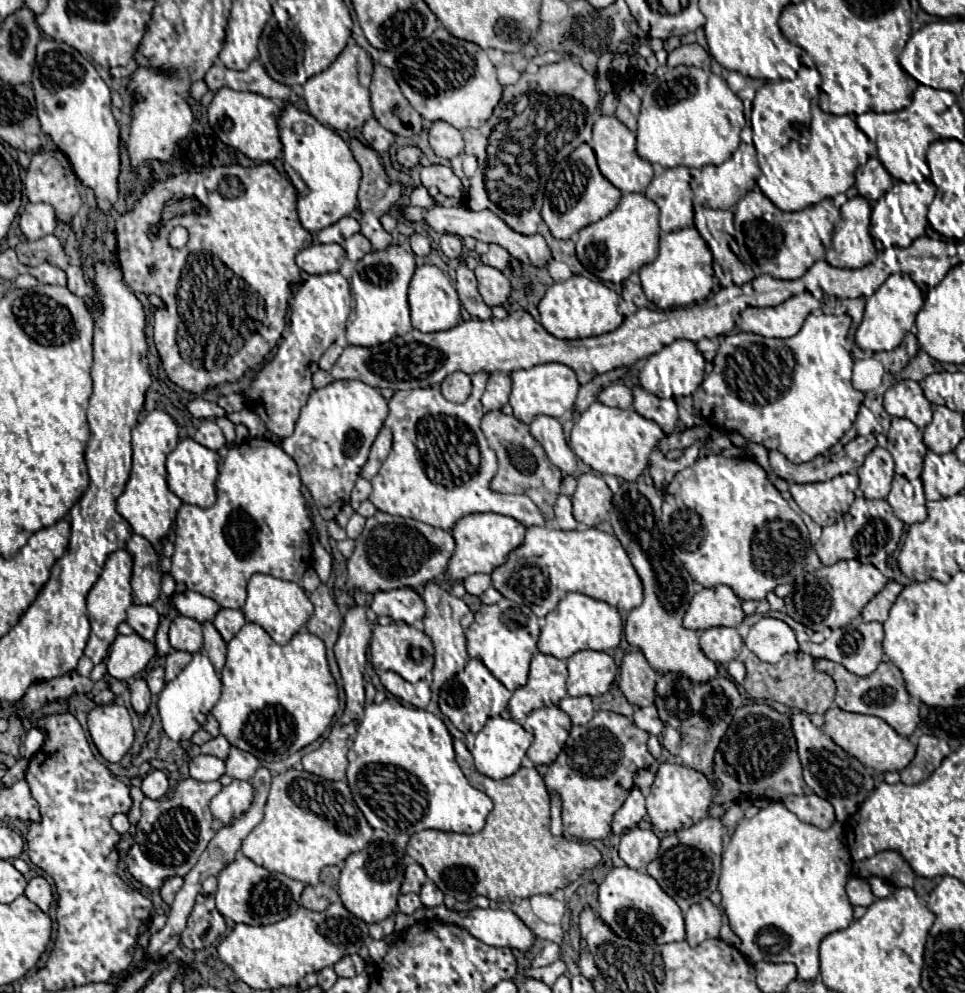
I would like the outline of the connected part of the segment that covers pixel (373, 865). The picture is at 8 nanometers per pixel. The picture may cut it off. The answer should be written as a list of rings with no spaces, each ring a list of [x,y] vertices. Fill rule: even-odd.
[[[370,841],[362,851],[352,853],[344,861],[344,869],[340,873],[340,889],[338,895],[348,911],[366,923],[384,921],[388,915],[396,911],[396,901],[400,895],[400,887],[404,881],[404,863],[396,853],[396,847],[388,841]]]

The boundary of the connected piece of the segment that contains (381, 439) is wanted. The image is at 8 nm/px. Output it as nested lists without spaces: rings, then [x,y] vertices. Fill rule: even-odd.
[[[382,427],[380,433],[378,433],[378,437],[376,437],[376,441],[372,443],[368,461],[366,461],[366,463],[362,465],[362,469],[360,469],[360,477],[364,477],[364,479],[370,481],[370,479],[376,475],[376,471],[380,469],[382,461],[388,457],[390,447],[392,447],[392,433],[390,433],[386,427]]]

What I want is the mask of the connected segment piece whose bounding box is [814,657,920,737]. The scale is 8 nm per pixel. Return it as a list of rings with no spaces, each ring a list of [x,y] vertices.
[[[816,657],[814,659],[814,669],[828,673],[834,683],[836,683],[836,697],[834,703],[844,709],[844,711],[852,711],[852,713],[864,713],[864,715],[874,715],[884,719],[896,733],[910,737],[920,721],[918,717],[918,703],[908,695],[906,691],[906,681],[900,673],[900,669],[894,663],[880,663],[878,669],[868,675],[868,677],[856,677],[854,673],[848,673],[840,663],[834,663],[830,659],[822,659]]]

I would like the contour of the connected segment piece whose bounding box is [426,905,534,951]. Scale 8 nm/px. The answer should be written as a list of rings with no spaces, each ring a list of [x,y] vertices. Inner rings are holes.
[[[440,905],[440,907],[434,907],[434,909],[426,909],[426,917],[464,927],[476,939],[480,939],[480,941],[484,941],[486,945],[492,945],[492,947],[508,947],[508,949],[518,949],[518,951],[530,951],[532,945],[534,945],[532,929],[516,913],[512,913],[508,909],[488,907],[488,909],[472,909],[468,913],[456,913],[456,911],[448,911],[444,905]]]

